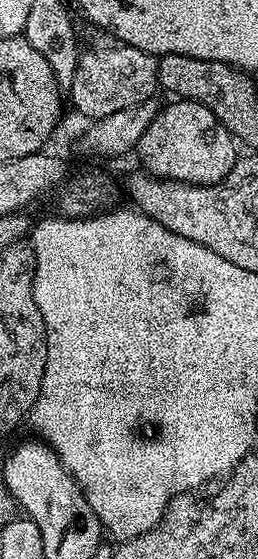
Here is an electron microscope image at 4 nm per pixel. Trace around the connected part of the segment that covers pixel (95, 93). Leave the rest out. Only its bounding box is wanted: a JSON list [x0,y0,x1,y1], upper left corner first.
[67,45,158,120]

